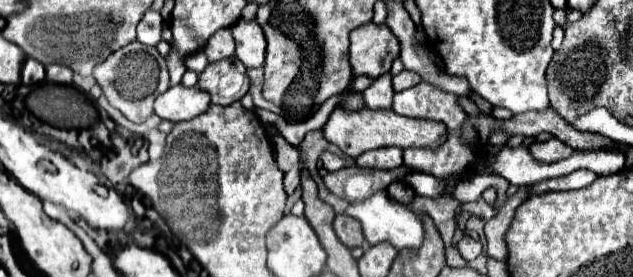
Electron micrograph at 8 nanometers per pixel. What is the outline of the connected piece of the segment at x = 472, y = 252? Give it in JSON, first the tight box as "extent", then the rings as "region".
{"extent":[458,235,482,261],"region":[[[464,235],[462,241],[458,243],[458,251],[460,251],[460,255],[462,255],[466,261],[472,261],[472,259],[476,259],[476,257],[482,253],[482,245],[480,245],[478,241],[474,241],[472,237]]]}

